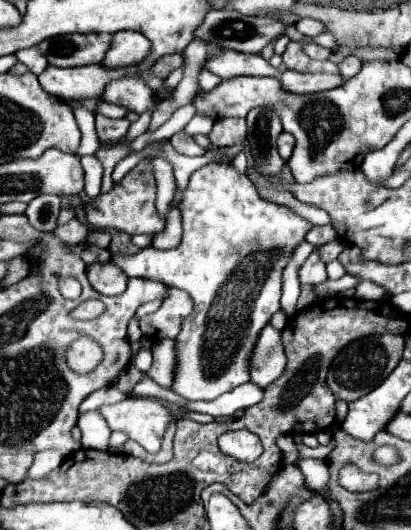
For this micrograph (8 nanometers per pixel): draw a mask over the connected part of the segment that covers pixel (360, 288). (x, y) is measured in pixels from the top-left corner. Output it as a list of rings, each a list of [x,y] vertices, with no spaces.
[[[361,281],[357,285],[357,289],[355,289],[355,297],[357,299],[373,299],[373,301],[379,301],[379,299],[389,297],[389,295],[383,291],[383,287],[377,287],[371,281]]]

